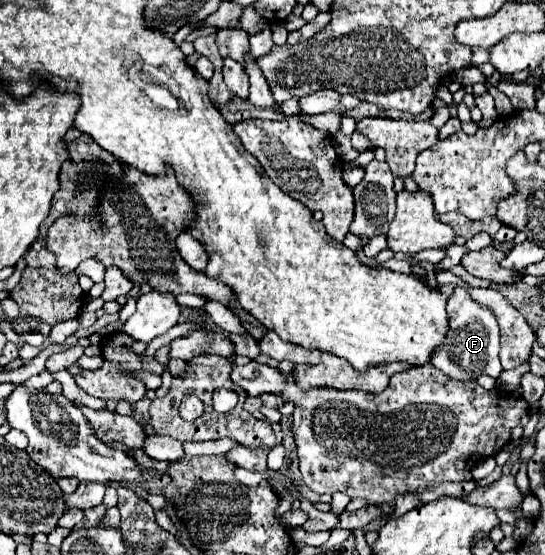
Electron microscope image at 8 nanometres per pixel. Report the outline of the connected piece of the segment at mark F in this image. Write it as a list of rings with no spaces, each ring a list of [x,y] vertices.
[[[455,288],[453,296],[447,302],[449,314],[449,330],[445,334],[445,342],[433,352],[431,364],[447,374],[453,380],[477,380],[477,376],[487,374],[499,378],[501,362],[499,362],[499,324],[491,310],[473,302],[463,288]]]

